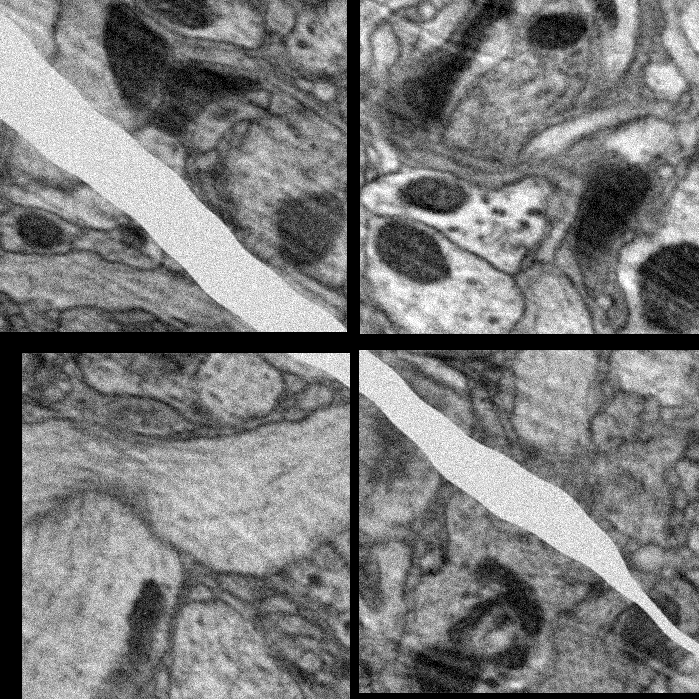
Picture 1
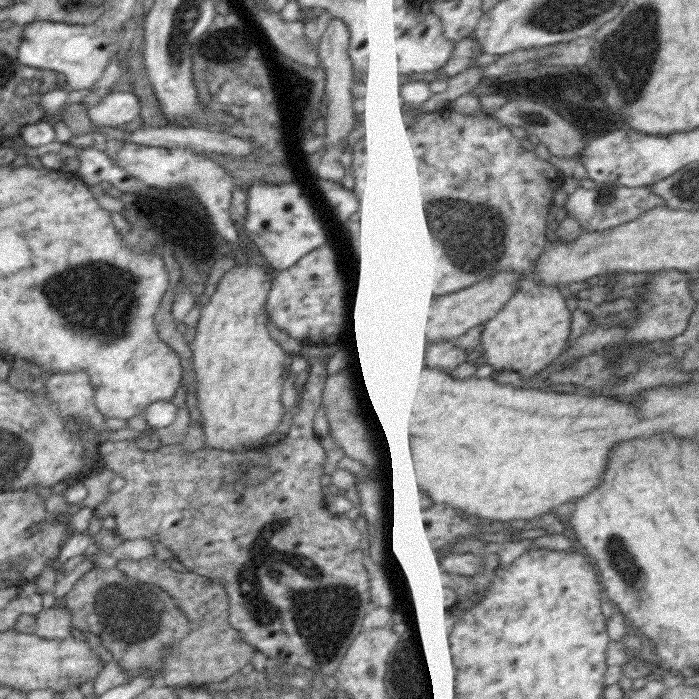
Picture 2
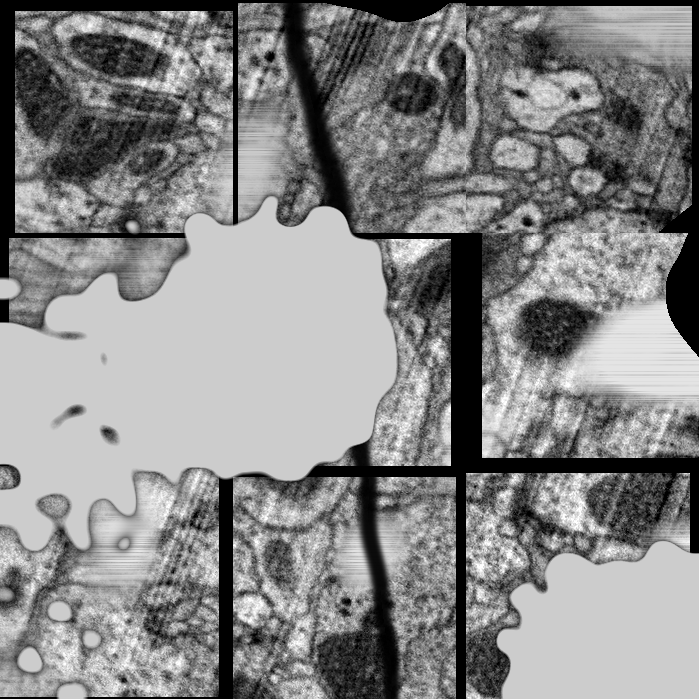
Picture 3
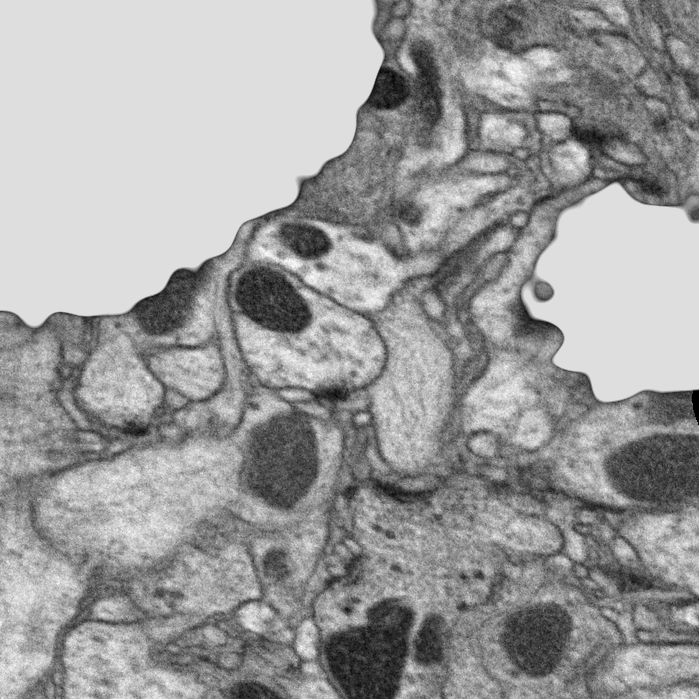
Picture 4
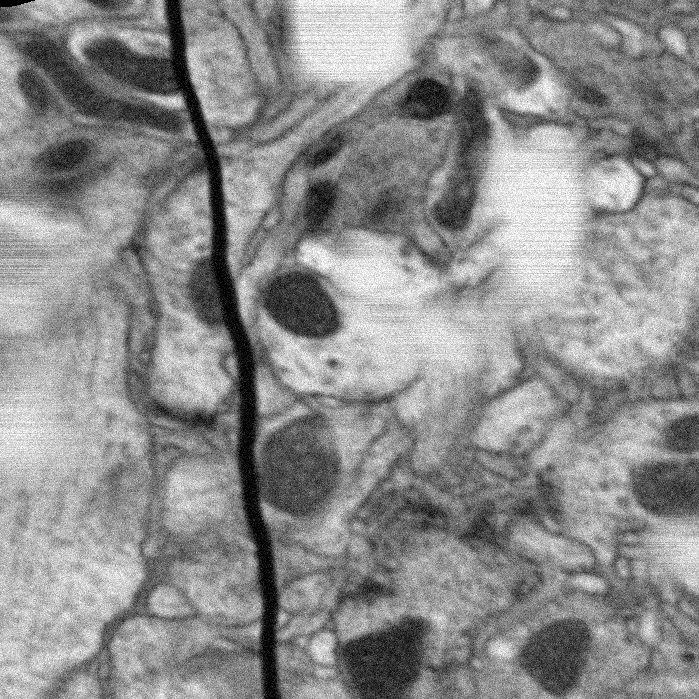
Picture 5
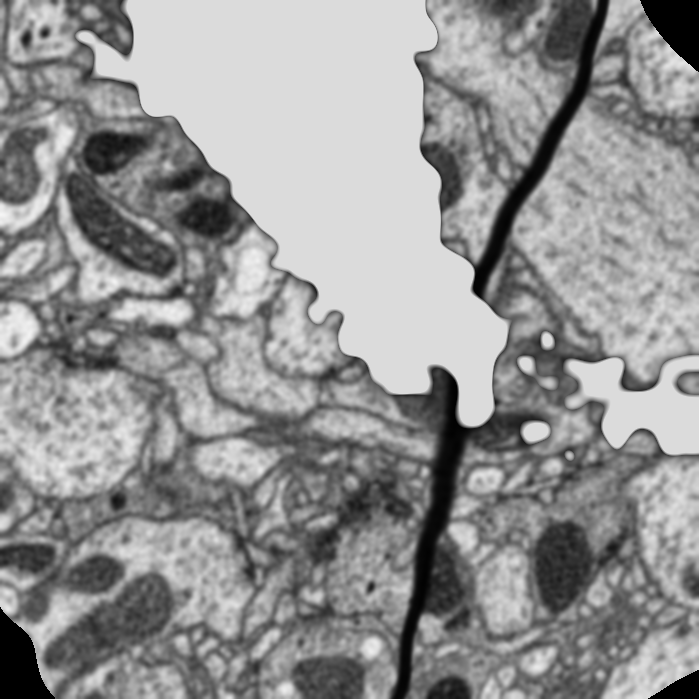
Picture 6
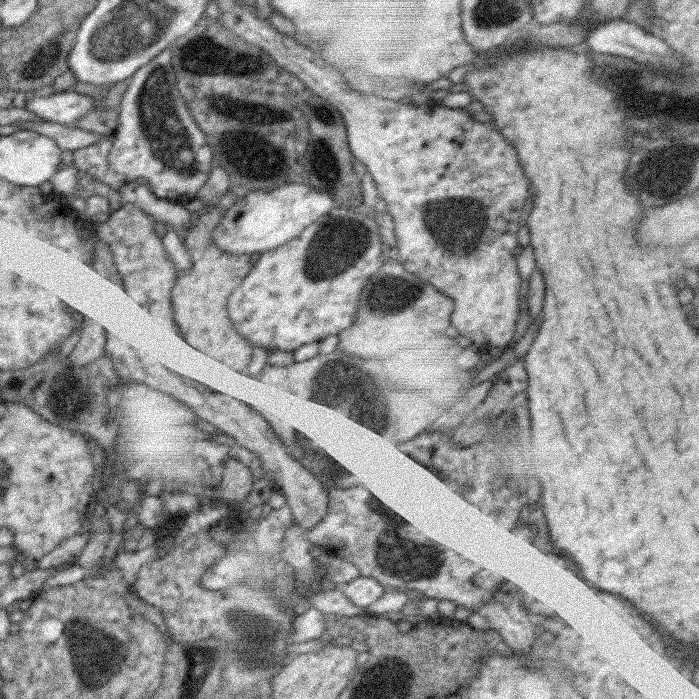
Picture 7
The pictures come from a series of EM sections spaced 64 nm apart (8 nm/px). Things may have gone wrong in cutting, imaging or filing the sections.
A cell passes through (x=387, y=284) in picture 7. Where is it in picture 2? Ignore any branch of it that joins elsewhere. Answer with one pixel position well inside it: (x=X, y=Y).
(x=446, y=318)

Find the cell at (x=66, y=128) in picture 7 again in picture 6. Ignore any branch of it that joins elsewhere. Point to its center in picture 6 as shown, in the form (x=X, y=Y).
(x=39, y=292)

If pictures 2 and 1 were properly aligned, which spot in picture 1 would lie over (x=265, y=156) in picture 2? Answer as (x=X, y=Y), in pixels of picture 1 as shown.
(x=519, y=154)

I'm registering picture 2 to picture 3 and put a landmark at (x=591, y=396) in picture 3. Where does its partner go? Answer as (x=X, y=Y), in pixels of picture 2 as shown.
(x=57, y=362)

